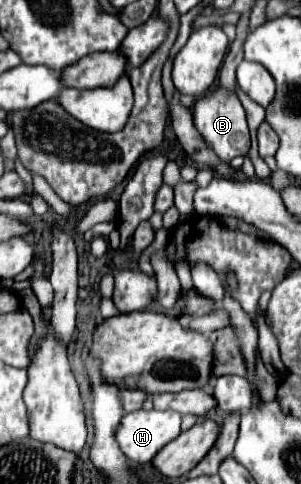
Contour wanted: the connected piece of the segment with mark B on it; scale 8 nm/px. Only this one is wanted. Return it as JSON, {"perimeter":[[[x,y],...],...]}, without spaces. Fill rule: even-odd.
{"perimeter":[[[215,89],[197,99],[193,107],[193,123],[205,145],[225,163],[229,163],[237,155],[245,155],[251,147],[251,133],[245,121],[245,109],[237,97],[227,97],[223,89]]]}

